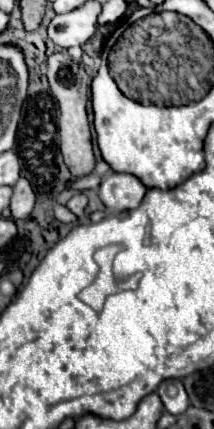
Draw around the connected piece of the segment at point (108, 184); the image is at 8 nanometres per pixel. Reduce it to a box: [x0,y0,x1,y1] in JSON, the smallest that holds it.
[99,174,147,212]

